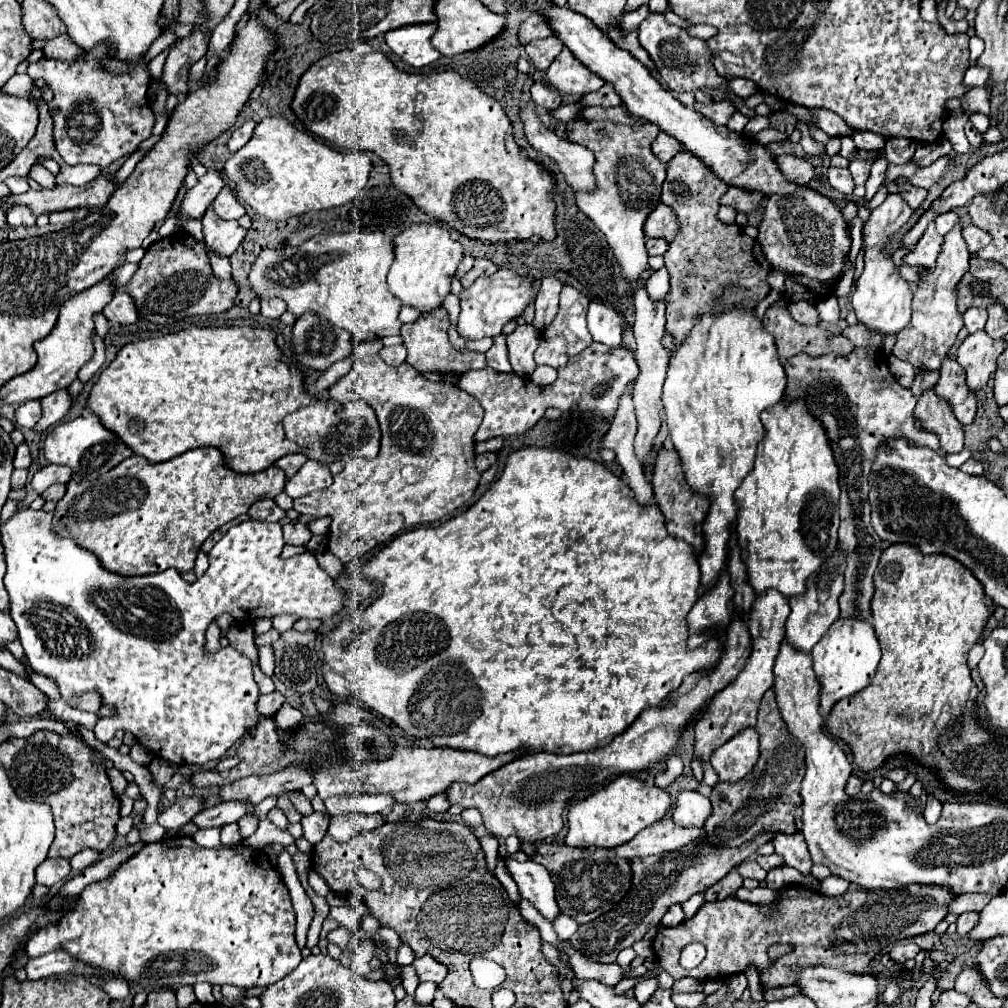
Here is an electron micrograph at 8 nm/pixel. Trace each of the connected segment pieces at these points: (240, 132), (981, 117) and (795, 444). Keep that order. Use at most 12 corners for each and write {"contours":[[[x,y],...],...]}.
{"contours":[[[252,120],[234,128],[226,148],[238,150],[252,138]],[[971,113],[969,121],[982,134],[990,127],[990,118]],[[804,400],[760,414],[734,496],[756,594],[836,548],[838,466]]]}

